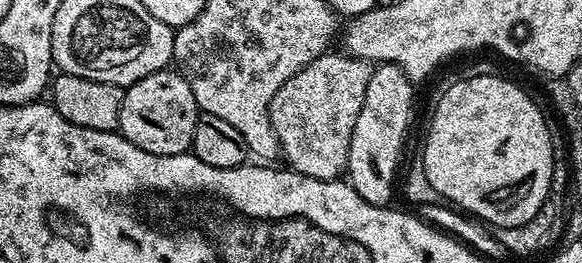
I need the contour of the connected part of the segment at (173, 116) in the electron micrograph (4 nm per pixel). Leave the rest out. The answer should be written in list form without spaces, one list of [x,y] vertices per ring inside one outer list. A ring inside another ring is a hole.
[[[163,70],[140,78],[123,91],[117,131],[128,142],[132,142],[132,146],[148,150],[148,154],[175,156],[191,151],[199,115],[200,109],[192,94],[192,86],[188,86],[182,73]]]

